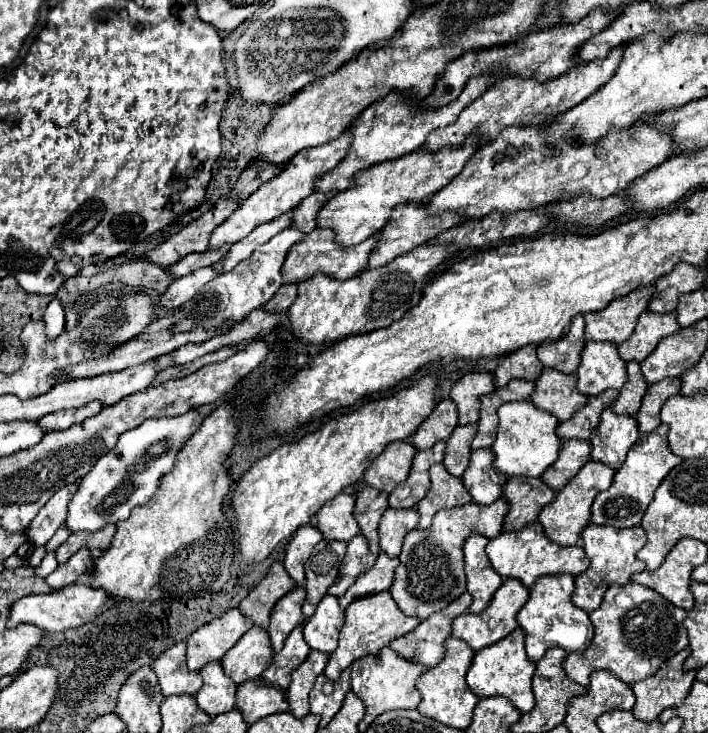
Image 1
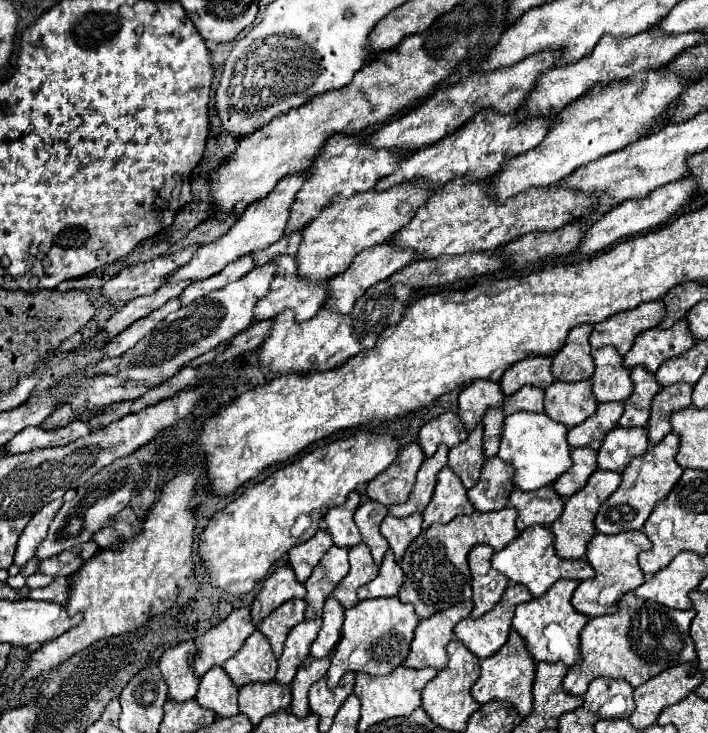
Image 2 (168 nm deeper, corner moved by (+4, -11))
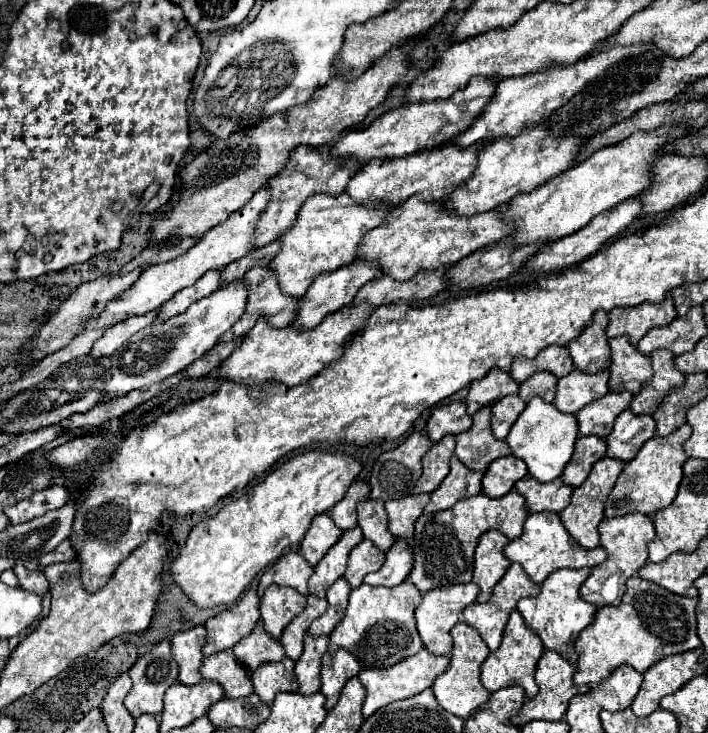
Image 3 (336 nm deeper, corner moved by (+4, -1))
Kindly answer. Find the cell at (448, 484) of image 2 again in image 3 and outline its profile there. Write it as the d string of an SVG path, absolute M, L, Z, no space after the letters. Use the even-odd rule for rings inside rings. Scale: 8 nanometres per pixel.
M456 456L450 460L450 472L448 476L442 480L442 484L430 494L430 502L424 510L424 514L432 514L432 512L440 512L446 508L452 508L458 500L476 496L482 486L482 472L474 472L468 470Z

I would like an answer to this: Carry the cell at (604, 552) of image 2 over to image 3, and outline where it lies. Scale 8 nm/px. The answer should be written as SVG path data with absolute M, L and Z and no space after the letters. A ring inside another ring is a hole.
M626 514L622 518L606 518L598 526L600 532L600 546L608 552L606 562L592 568L588 580L580 588L580 596L596 606L618 606L624 592L626 592L626 580L636 576L638 570L648 560L648 542L654 540L654 524L652 518L646 514Z

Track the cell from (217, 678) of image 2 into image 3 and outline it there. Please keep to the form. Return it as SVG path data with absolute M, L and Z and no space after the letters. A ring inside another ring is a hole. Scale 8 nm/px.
M232 650L218 652L214 656L204 658L200 674L204 680L218 682L224 688L226 698L242 698L252 692L252 682L248 676L248 670L240 666L240 662L234 658Z

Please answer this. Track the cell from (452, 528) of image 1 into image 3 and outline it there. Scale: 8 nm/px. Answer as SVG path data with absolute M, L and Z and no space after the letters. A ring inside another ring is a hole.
M508 492L502 498L488 498L486 494L476 494L468 500L456 502L452 508L424 514L416 522L414 530L414 568L408 574L408 580L424 594L434 590L436 586L450 586L450 584L466 584L472 582L472 562L474 562L474 548L478 536L488 530L498 530L510 540L522 534L524 520L528 518L528 510L524 506L524 498L518 492Z

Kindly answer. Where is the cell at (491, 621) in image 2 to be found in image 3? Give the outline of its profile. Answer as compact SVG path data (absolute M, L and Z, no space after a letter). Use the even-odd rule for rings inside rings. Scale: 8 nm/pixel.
M510 564L510 568L508 568L508 572L504 574L504 578L496 584L490 600L488 600L486 604L472 602L472 604L464 610L464 614L462 614L462 616L464 616L464 622L466 622L468 626L472 626L474 630L478 630L478 634L480 634L482 640L486 642L488 650L494 652L494 650L500 646L502 630L504 630L506 622L508 622L510 612L516 608L516 602L518 602L520 598L524 598L524 596L536 596L538 592L540 592L540 586L534 584L534 582L528 578L528 574L522 570L522 566L520 566L520 564Z

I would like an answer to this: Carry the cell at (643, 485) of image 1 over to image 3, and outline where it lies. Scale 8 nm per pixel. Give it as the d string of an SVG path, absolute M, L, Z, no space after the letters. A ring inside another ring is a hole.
M682 424L670 436L650 438L642 446L638 456L630 464L626 464L624 470L620 472L616 486L612 488L606 500L606 508L604 508L606 518L618 518L632 512L642 512L646 516L652 516L656 510L668 506L676 498L676 490L682 480L682 466L686 462L686 454L682 446L690 438L690 434L692 434L692 428L688 424Z

